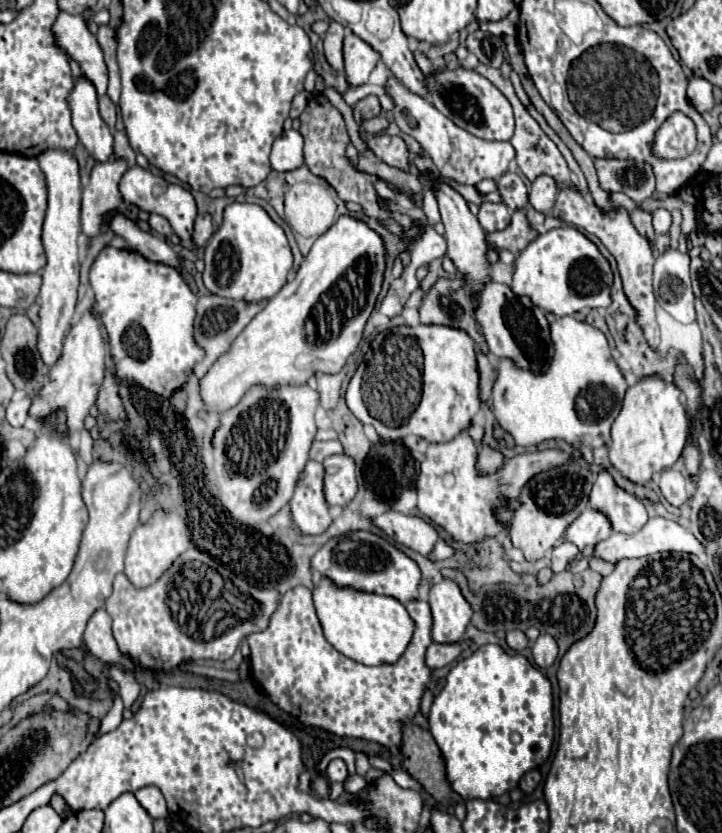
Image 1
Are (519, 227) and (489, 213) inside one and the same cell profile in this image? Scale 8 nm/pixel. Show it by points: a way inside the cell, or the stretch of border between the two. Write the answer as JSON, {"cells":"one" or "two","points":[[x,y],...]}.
{"cells":"two","points":[[485,231],[495,232],[507,228],[513,216],[512,212]]}

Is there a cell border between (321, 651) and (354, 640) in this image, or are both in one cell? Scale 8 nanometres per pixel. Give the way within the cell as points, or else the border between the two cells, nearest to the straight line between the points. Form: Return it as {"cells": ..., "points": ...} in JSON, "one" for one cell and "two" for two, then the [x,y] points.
{"cells":"two","points":[[320,623],[324,638],[338,652],[351,658],[351,661],[360,662],[360,664],[365,664],[366,666]]}

